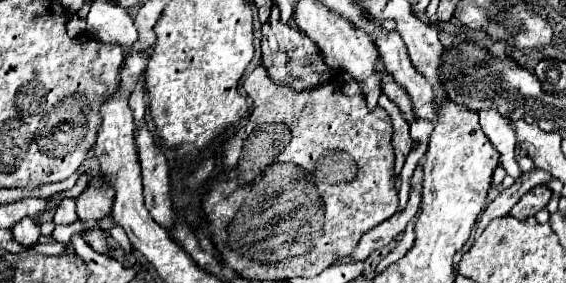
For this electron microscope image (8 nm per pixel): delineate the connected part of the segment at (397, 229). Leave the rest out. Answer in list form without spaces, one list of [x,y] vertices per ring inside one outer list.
[[[415,169],[413,177],[411,177],[411,191],[409,191],[409,201],[407,201],[405,209],[397,211],[385,223],[381,223],[373,231],[365,233],[363,239],[359,241],[357,249],[353,251],[353,255],[349,255],[341,261],[365,261],[373,251],[389,245],[399,233],[403,233],[407,223],[417,215],[419,203],[421,203],[421,169]]]

